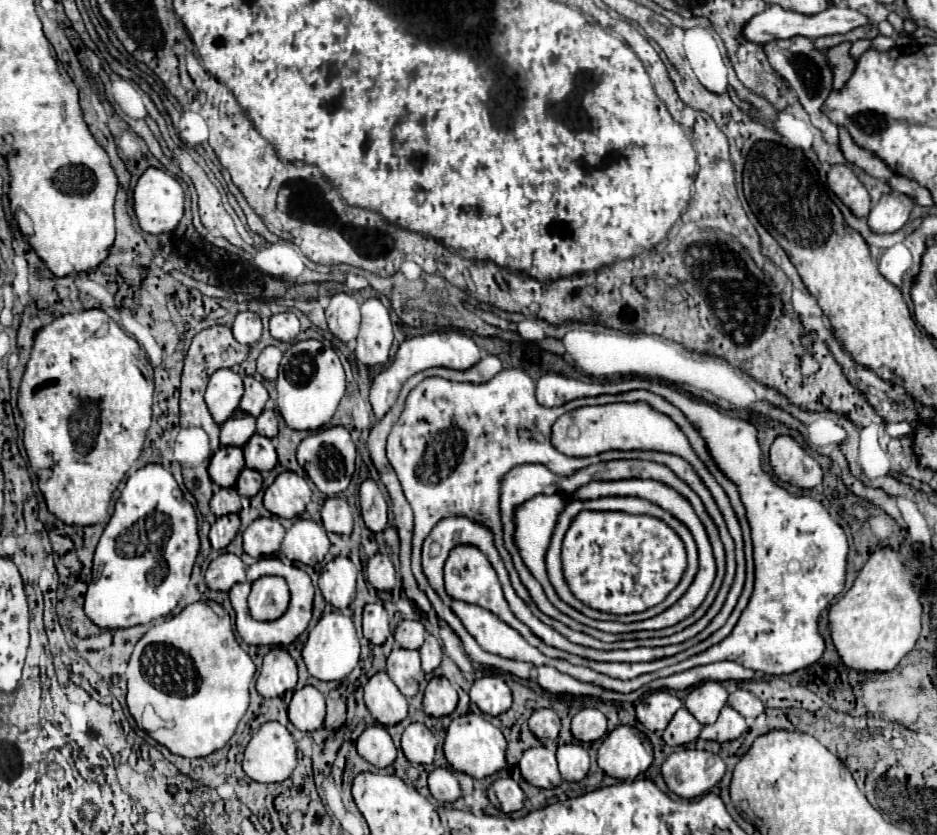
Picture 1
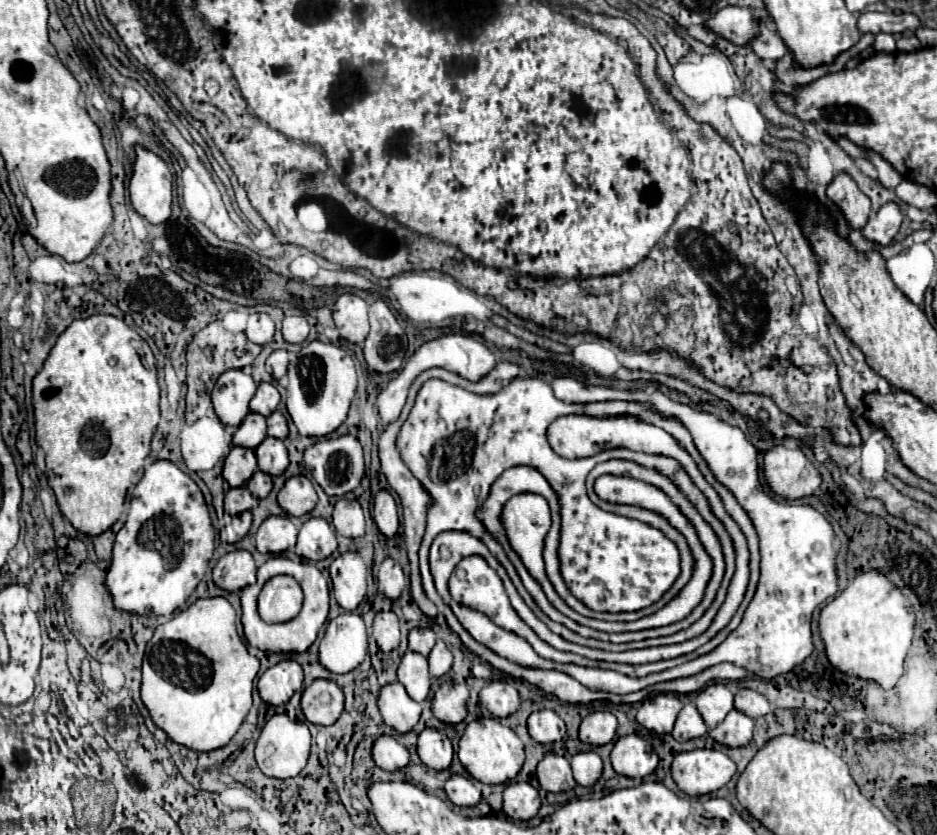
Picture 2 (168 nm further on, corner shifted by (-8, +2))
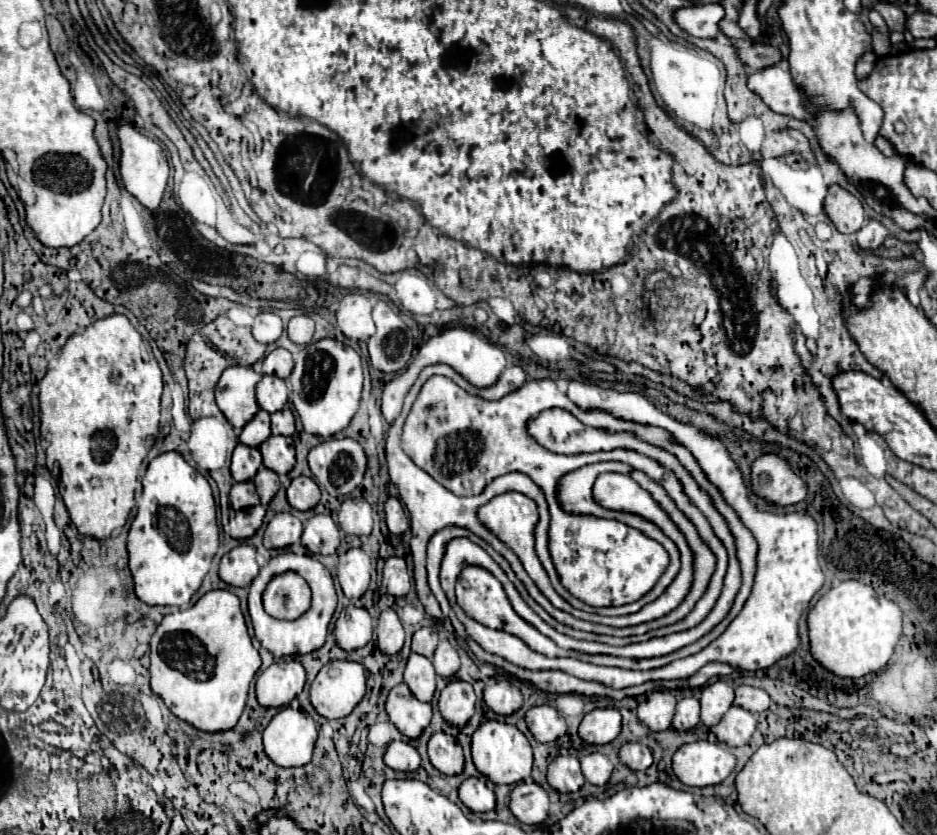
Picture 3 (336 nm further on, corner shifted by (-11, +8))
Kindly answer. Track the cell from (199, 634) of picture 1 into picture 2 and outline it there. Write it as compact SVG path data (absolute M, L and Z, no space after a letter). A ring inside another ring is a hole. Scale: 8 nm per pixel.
M210 597L210 599L198 599L196 603L192 603L188 609L180 611L176 617L172 617L170 621L162 623L156 627L152 639L148 641L146 645L146 655L144 655L144 665L142 665L142 701L144 705L148 707L154 723L164 729L168 733L168 737L180 745L186 745L188 749L194 749L194 751L212 751L212 749L218 749L218 747L224 747L232 735L240 729L246 713L250 711L252 707L252 683L254 683L254 677L258 673L258 667L260 667L260 661L248 653L246 645L242 643L242 639L238 637L238 631L236 631L236 611L234 607L230 605L228 599L224 597Z

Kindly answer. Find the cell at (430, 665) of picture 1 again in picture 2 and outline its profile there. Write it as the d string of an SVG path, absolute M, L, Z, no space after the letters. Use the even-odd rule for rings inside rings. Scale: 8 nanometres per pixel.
M436 641L434 649L428 655L428 663L430 663L430 675L440 679L442 675L446 675L452 667L452 653L448 651L448 647L444 645L444 641Z

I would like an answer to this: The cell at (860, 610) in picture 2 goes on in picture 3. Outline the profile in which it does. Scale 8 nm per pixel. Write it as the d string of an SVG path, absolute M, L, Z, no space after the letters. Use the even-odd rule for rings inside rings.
M849 579L827 591L807 615L813 657L839 677L863 677L881 671L903 633L903 613L891 599L881 599L871 585Z

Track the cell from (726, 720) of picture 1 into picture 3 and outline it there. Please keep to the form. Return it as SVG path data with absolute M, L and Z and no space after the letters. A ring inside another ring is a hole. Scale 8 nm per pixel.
M733 705L725 715L723 719L711 727L711 731L715 733L715 737L731 747L739 747L739 745L745 745L753 731L755 731L755 715L743 707L737 707Z

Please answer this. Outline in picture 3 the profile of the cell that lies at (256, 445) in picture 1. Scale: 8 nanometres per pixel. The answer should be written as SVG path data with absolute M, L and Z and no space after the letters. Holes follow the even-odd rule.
M271 435L265 443L261 443L259 451L263 455L263 465L279 475L289 473L295 465L295 447L291 437Z

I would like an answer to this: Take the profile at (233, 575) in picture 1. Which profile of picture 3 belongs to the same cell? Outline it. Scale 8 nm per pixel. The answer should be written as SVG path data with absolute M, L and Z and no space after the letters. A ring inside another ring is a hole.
M241 543L223 555L219 565L219 577L233 587L249 587L255 579L259 565L255 561L255 547Z

